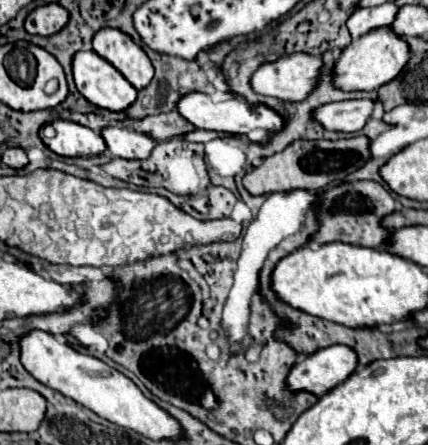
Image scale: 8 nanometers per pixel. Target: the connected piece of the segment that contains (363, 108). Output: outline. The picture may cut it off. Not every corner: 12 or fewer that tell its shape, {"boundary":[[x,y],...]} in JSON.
{"boundary":[[374,100],[332,102],[316,110],[328,130],[358,132]]}

